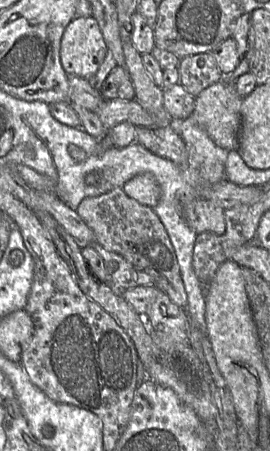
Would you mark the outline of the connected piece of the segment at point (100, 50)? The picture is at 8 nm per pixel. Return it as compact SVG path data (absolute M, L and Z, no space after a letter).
M76 16L65 28L60 45L60 59L68 75L91 79L107 52L103 34L92 16Z

